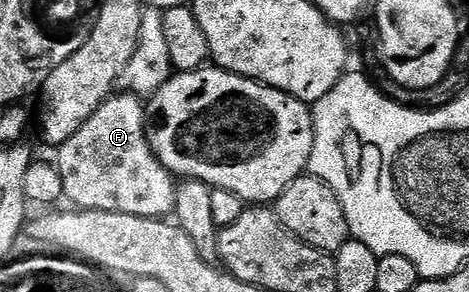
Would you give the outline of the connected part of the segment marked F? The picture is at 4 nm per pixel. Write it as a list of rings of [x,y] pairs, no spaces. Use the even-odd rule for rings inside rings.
[[[112,94],[97,113],[57,149],[63,199],[85,211],[129,213],[163,219],[175,209],[176,176],[166,171],[147,140],[147,112],[138,95]]]

